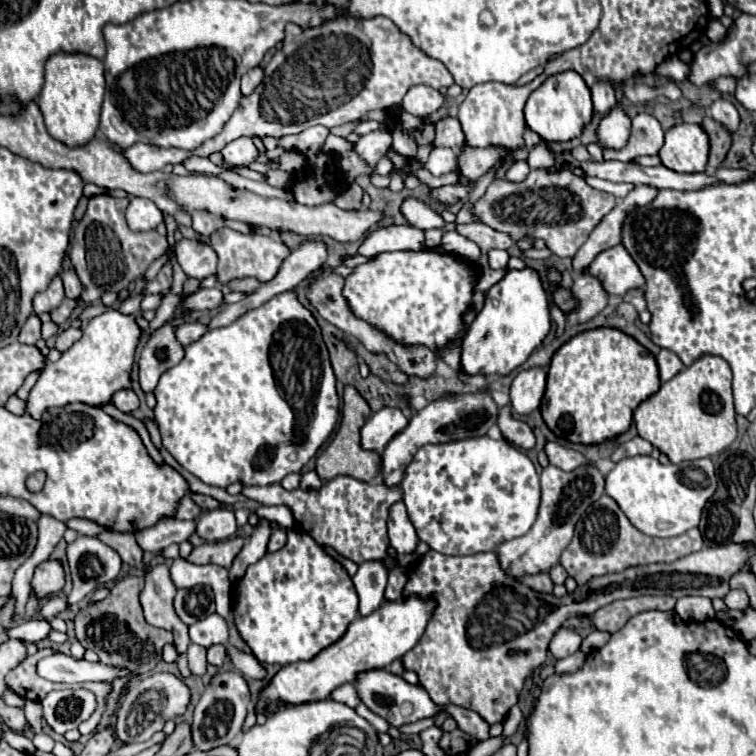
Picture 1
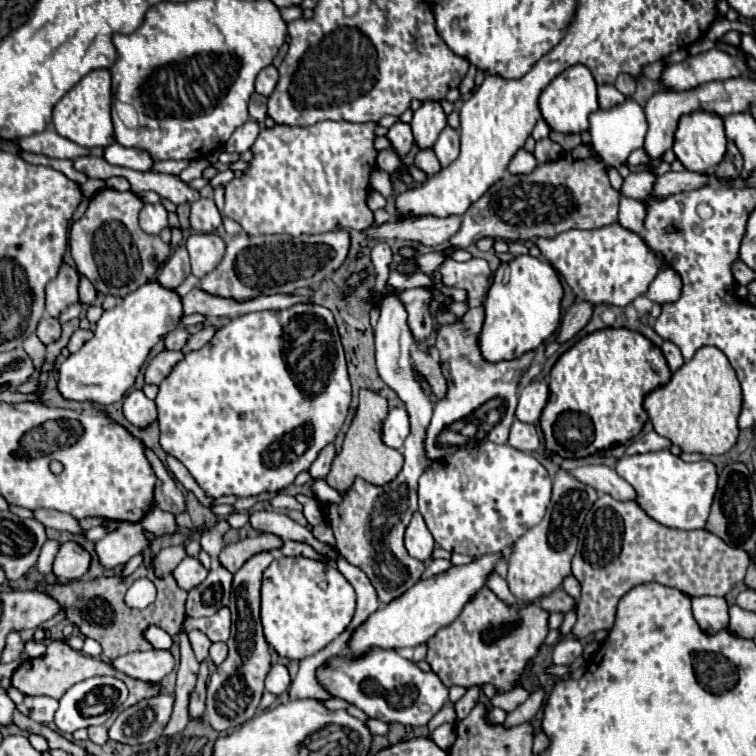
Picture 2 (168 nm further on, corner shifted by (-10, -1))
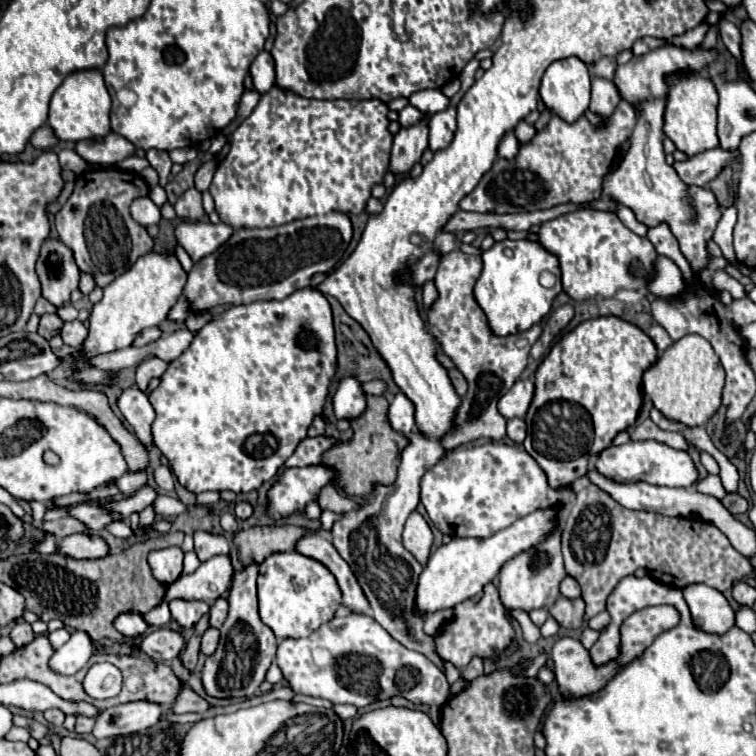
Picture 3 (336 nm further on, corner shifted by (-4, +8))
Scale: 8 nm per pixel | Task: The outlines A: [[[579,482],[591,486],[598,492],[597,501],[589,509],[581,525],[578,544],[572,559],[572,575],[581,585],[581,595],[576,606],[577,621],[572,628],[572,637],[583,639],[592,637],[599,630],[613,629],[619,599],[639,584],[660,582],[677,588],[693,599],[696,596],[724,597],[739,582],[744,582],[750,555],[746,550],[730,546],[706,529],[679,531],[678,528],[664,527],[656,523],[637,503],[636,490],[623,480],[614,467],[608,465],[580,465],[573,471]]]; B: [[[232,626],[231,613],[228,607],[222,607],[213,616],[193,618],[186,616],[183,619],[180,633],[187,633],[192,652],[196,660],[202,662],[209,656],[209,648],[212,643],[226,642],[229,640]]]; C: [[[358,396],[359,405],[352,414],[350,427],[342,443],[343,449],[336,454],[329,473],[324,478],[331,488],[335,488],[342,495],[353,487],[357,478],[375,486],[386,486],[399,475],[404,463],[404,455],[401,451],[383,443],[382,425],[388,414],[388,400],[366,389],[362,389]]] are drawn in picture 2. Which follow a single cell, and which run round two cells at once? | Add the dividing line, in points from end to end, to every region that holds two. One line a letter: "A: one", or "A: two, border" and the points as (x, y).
A: two, border (598, 495), (607, 493), (614, 499), (624, 502), (628, 500), (636, 502)
B: two, border (188, 633), (191, 629), (199, 629), (211, 643)
C: one

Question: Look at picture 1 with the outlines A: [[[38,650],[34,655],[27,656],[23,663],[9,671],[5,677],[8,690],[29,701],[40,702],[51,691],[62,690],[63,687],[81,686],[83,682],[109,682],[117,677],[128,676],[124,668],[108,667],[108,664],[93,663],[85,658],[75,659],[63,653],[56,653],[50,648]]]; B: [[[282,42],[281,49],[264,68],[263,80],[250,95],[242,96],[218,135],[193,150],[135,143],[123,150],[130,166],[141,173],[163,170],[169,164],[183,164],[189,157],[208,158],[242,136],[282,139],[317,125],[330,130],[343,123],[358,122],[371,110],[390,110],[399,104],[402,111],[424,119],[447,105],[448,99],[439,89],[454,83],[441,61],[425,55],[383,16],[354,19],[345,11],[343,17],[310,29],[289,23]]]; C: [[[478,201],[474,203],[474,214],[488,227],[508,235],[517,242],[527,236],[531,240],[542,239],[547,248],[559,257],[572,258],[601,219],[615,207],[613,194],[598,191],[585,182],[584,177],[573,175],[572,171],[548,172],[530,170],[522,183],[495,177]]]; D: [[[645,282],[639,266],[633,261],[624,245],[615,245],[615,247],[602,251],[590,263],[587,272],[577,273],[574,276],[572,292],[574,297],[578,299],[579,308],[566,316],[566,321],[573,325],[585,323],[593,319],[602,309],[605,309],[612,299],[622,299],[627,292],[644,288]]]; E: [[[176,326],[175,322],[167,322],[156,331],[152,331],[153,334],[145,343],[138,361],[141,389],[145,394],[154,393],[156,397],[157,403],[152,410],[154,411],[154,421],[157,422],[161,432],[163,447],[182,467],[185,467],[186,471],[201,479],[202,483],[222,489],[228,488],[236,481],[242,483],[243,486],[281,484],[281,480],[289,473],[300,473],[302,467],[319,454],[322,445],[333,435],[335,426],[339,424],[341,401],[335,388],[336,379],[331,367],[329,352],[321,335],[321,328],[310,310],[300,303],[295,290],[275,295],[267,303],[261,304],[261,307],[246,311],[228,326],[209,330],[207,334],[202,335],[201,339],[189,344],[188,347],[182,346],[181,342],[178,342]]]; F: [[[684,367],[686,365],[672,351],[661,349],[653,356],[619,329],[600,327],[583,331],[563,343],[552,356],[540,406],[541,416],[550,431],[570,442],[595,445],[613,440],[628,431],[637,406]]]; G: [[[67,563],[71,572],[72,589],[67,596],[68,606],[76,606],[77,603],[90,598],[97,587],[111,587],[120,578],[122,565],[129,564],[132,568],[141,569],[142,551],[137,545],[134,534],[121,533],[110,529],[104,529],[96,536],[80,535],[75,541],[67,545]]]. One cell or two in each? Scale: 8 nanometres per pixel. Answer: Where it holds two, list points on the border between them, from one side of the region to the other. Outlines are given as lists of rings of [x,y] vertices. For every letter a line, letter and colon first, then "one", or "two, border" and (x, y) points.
A: two, border (54, 652), (44, 656), (35, 665), (36, 671), (48, 680), (72, 685)
B: two, border (438, 90), (430, 85), (416, 84), (406, 91), (400, 103)
C: one
D: two, border (585, 272), (592, 274), (600, 282), (611, 299)
E: two, border (185, 347), (184, 354), (178, 363), (175, 366), (171, 366), (158, 379), (154, 392)
F: two, border (656, 356), (655, 362), (659, 378), (662, 381)
G: two, border (96, 535), (102, 542), (108, 544), (124, 562)

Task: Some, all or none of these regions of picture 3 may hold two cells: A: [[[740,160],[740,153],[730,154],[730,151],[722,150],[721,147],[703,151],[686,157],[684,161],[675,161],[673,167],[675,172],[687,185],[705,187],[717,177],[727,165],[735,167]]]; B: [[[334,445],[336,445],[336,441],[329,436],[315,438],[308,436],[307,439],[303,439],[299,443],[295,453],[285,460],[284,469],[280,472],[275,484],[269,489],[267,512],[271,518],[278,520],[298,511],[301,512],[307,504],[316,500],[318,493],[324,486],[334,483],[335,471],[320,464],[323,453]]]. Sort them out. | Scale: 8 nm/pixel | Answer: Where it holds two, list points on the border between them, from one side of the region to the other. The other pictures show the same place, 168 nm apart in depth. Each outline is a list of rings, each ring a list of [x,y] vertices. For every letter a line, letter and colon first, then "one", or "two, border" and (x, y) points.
A: one
B: two, border (319, 464), (301, 466), (284, 468)

